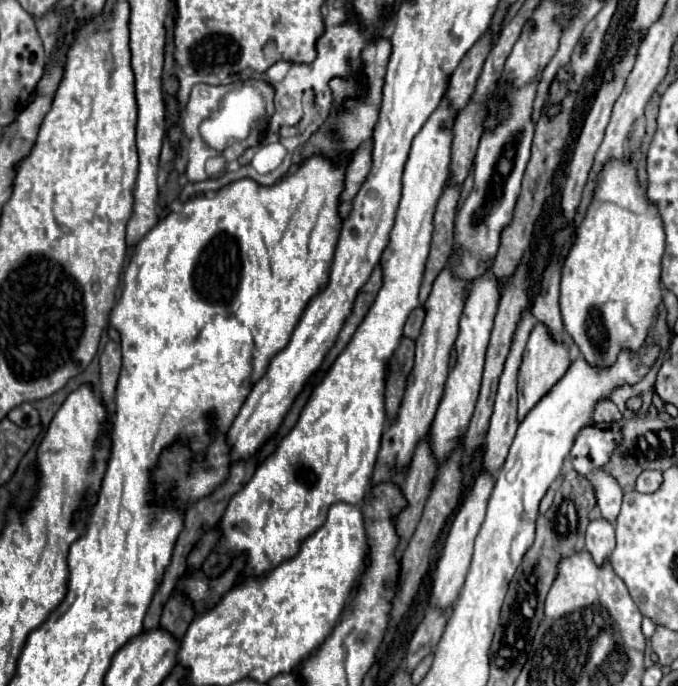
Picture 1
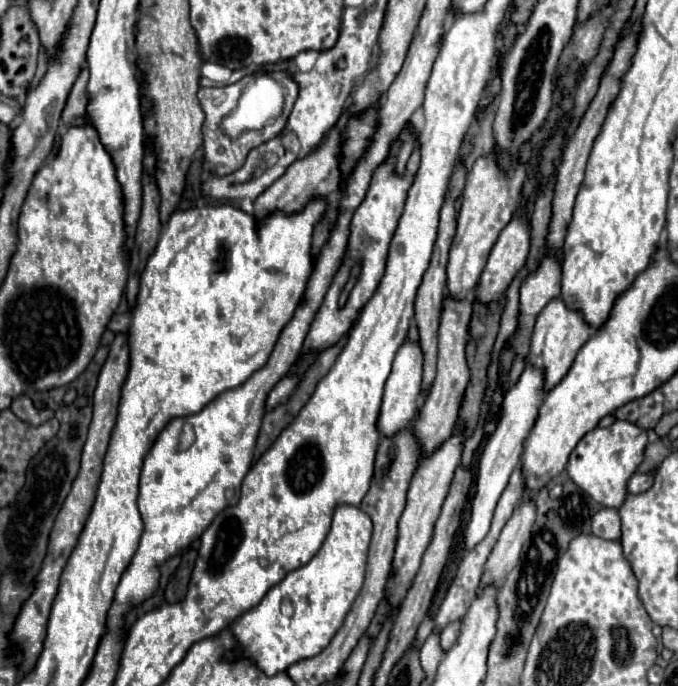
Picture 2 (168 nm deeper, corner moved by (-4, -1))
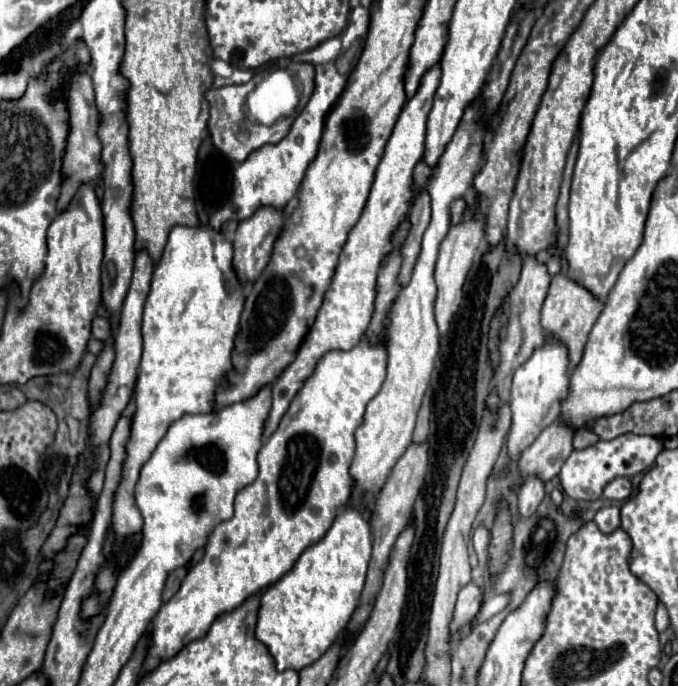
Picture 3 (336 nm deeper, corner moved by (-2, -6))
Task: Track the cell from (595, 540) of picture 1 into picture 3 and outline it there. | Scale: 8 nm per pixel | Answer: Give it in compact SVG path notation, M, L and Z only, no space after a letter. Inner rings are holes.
M603 507L597 511L595 519L593 519L599 527L601 533L613 533L615 529L619 529L619 507Z

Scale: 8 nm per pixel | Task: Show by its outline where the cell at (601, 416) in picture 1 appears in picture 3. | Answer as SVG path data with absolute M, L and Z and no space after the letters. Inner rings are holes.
M583 427L583 429L579 429L579 431L575 433L573 447L575 447L575 449L583 449L583 447L589 447L589 445L595 445L597 441L599 441L599 435L597 435L595 431Z

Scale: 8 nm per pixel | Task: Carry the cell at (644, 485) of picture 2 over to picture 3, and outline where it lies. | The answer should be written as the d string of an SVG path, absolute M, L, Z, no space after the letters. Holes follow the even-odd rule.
M619 477L613 479L605 489L603 489L603 497L611 499L611 501L625 501L629 499L633 493L633 483L627 477Z

